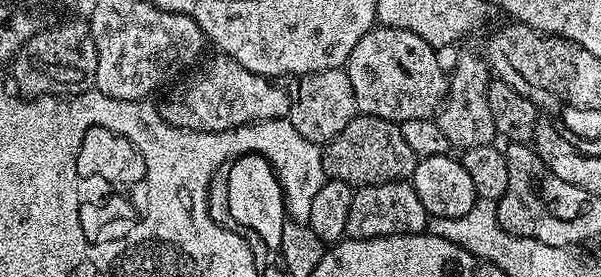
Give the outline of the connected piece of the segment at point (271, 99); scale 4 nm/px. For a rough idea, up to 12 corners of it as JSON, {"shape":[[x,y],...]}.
{"shape":[[207,56],[165,90],[169,125],[215,133],[289,118],[281,84]]}

